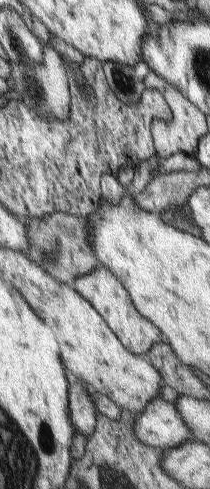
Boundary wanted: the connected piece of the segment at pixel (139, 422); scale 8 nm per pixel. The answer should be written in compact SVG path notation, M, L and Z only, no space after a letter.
M158 396L135 417L135 435L145 446L165 451L193 440L175 404Z

